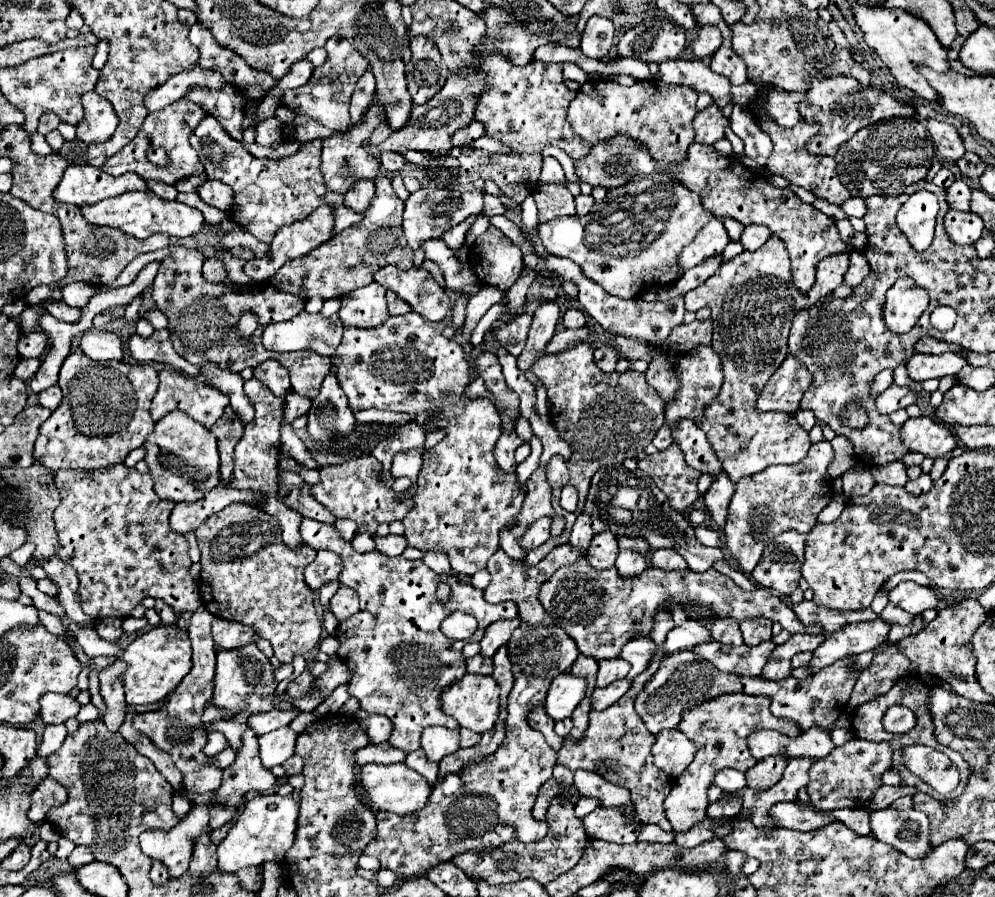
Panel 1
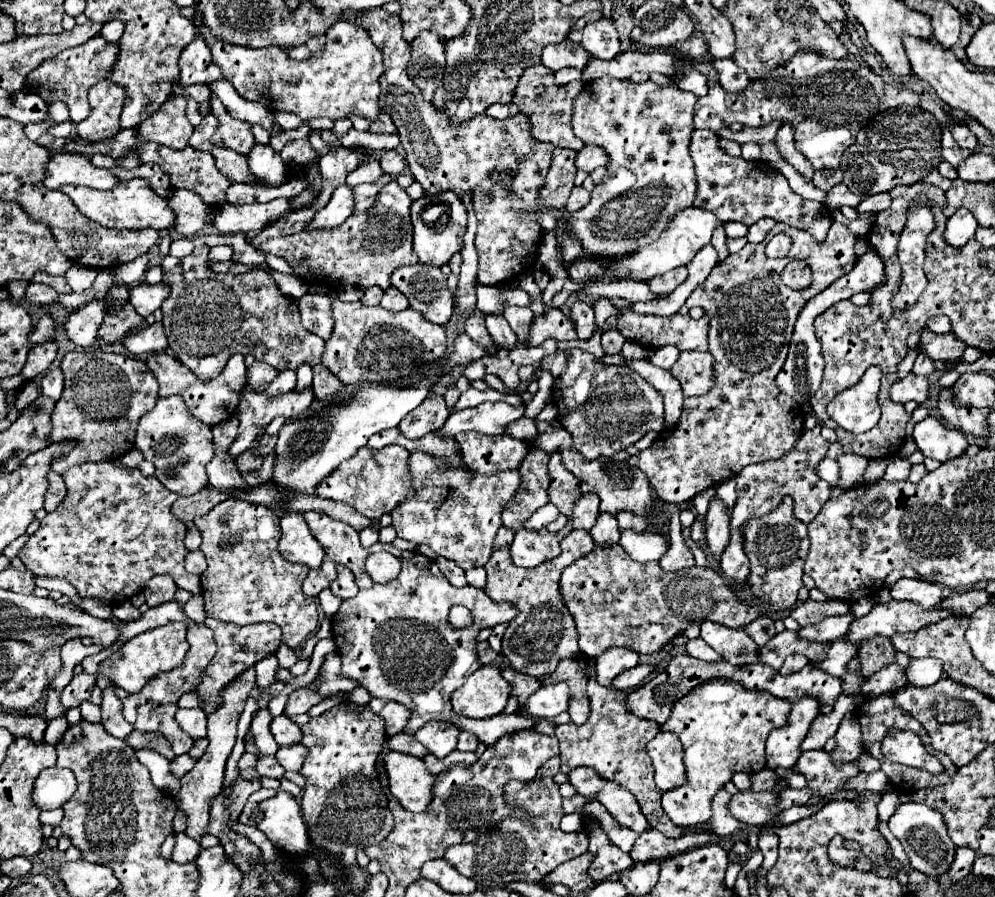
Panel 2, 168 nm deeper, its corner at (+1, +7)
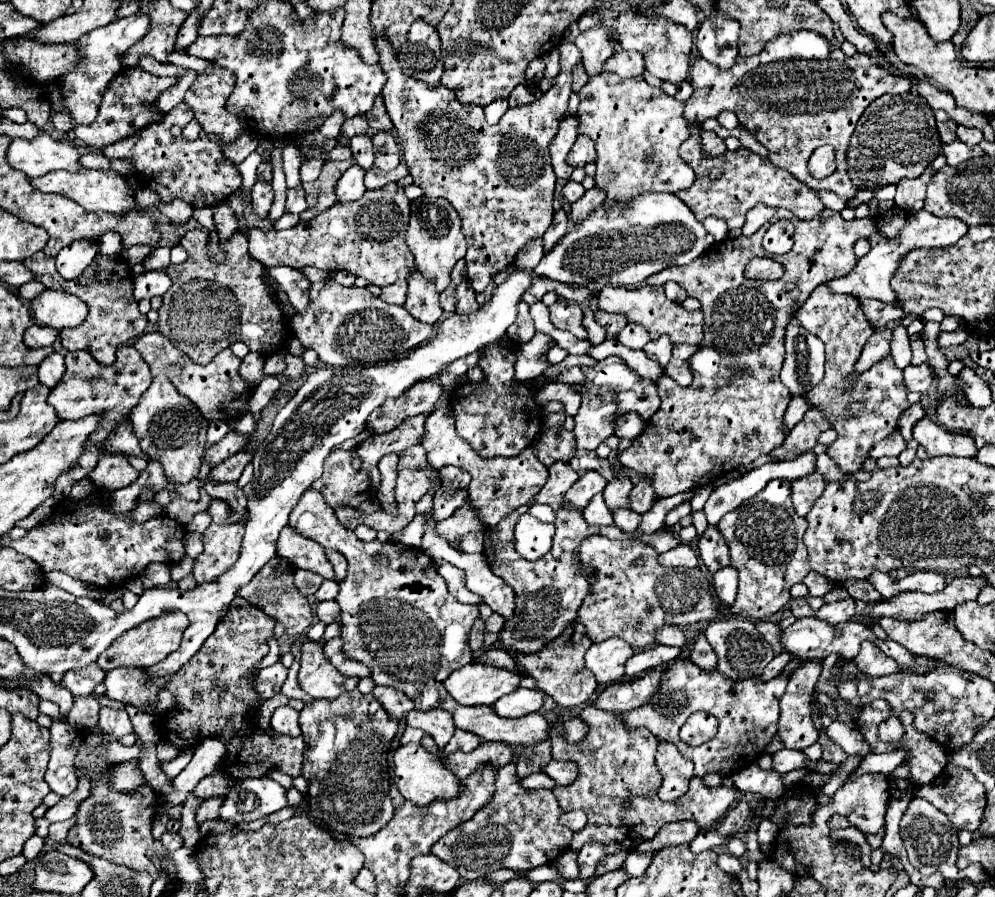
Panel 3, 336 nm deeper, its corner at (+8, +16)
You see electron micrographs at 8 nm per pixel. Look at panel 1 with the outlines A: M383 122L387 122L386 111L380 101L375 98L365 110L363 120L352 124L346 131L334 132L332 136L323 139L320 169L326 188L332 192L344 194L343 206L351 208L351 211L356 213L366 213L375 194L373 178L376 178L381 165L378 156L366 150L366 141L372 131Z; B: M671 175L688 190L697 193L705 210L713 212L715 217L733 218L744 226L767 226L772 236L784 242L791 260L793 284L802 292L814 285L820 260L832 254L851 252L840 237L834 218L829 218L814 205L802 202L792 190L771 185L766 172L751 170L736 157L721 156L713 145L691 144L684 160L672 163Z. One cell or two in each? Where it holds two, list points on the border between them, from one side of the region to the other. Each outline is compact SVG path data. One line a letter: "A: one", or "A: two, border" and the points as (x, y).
A: two, border (372, 180), (359, 179), (344, 194)
B: one

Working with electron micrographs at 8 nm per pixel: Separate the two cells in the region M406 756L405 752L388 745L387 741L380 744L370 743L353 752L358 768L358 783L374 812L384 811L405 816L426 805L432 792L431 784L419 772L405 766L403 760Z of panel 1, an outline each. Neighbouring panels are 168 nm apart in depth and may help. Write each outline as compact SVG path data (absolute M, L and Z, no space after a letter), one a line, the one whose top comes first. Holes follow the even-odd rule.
M388 742L380 744L368 744L359 748L359 751L353 752L353 759L357 768L365 766L365 764L390 765L395 763L403 763L406 753L397 750Z
M404 763L365 764L358 768L358 783L374 812L384 811L397 816L405 816L423 808L432 792L431 784L419 772L407 768Z

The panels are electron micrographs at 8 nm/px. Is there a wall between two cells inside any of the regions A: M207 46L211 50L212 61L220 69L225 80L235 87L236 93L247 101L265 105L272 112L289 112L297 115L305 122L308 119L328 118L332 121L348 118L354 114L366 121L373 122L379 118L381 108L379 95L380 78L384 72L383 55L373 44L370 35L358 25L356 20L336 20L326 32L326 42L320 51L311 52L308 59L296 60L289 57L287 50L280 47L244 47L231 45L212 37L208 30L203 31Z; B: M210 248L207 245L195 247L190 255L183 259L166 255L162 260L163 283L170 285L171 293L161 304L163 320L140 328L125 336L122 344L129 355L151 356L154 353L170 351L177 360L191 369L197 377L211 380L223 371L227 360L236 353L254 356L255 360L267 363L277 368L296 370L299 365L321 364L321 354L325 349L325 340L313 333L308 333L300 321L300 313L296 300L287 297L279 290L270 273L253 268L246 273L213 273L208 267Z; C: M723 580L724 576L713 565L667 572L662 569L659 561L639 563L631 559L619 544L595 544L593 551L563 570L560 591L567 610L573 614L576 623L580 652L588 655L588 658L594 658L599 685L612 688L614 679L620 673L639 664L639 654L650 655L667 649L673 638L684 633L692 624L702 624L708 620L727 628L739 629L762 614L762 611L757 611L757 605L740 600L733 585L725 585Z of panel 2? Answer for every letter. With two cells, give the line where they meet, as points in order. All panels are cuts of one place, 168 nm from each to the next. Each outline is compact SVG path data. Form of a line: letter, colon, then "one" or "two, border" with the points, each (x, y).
A: one
B: two, border (162, 322), (165, 336), (168, 350)
C: two, border (638, 654), (629, 648), (611, 646), (594, 658)

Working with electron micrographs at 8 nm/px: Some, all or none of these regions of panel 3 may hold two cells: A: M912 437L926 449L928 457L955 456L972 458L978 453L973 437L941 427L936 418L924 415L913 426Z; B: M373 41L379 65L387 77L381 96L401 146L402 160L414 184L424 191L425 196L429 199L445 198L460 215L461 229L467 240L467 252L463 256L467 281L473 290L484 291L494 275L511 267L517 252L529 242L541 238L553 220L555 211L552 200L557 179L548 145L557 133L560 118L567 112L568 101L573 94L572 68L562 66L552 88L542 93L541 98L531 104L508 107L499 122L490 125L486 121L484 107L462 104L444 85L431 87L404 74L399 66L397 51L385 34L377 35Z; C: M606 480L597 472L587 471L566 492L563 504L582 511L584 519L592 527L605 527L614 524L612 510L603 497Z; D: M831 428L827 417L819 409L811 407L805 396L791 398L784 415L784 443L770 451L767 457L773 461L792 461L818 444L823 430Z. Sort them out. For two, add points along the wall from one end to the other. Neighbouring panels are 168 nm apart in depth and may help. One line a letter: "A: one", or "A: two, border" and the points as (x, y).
A: one
B: one
C: two, border (602, 493), (597, 493), (582, 511)
D: two, border (810, 406), (799, 422), (785, 433)

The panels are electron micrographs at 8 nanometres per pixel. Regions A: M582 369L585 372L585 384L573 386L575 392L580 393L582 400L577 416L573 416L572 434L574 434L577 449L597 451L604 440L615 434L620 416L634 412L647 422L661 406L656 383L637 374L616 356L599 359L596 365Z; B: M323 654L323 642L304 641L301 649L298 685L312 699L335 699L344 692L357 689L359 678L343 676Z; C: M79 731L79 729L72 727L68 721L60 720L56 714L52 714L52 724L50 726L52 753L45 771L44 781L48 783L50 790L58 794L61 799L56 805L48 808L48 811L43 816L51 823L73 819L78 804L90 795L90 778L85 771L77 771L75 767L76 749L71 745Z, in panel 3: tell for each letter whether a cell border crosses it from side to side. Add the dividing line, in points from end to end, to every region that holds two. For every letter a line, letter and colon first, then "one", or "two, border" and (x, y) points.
A: one
B: one
C: two, border (77, 771), (78, 783), (75, 789), (70, 794), (61, 797)

